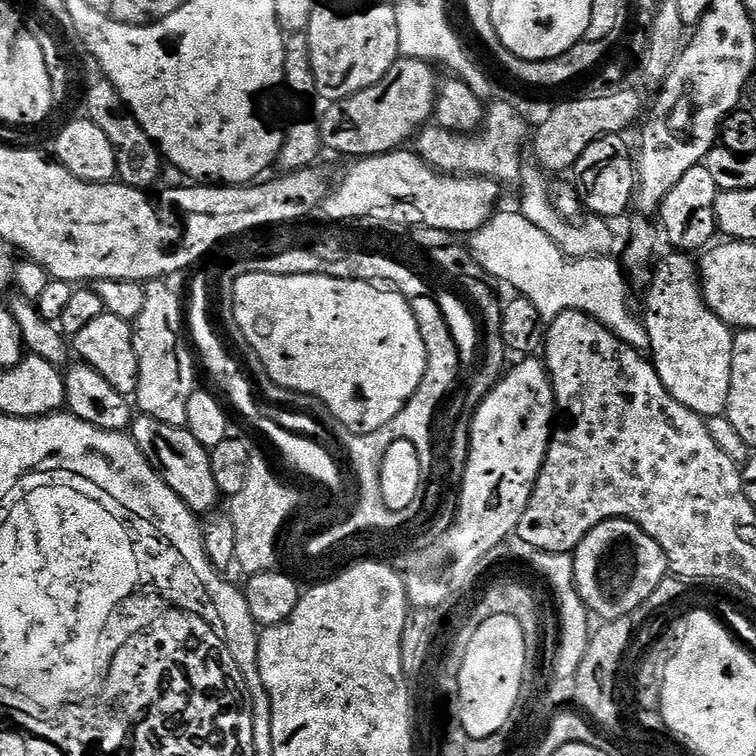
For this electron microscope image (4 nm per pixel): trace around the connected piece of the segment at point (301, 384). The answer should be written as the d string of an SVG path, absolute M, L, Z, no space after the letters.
M254 271L243 274L233 286L233 314L238 326L246 336L246 342L251 350L258 354L266 374L280 386L313 395L320 398L330 408L334 418L342 422L345 430L352 434L376 431L386 426L394 419L403 407L411 400L411 396L418 390L419 383L426 374L426 346L422 343L422 334L418 331L418 322L414 322L414 314L409 297L401 296L395 290L384 286L377 286L367 280L339 280L333 276L283 276L282 274L266 274Z

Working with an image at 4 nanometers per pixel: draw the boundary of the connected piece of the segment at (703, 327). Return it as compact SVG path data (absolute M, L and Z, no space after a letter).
M670 252L661 263L657 263L648 284L646 314L643 313L642 323L647 330L650 358L667 392L687 409L694 410L698 415L708 419L721 416L727 411L734 332L728 324L709 310L704 300L703 289L697 280L698 268L692 259L693 257L687 253Z

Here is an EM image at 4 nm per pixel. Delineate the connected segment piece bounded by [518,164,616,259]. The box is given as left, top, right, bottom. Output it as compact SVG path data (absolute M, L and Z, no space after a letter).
M530 164L521 167L520 187L522 186L522 198L518 204L518 210L524 217L538 226L547 237L555 242L569 259L584 259L588 256L607 255L611 253L611 248L616 244L607 221L601 217L590 216L588 220L582 222L568 219L561 215L556 209L555 201L552 197L552 188L548 186L549 177L545 171L537 165Z

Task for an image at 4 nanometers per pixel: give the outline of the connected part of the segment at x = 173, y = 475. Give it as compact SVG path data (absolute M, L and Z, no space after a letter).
M140 414L130 425L130 435L138 450L142 450L145 458L155 466L166 486L170 486L170 490L174 490L174 494L178 494L192 512L207 514L217 507L222 491L211 469L212 453L198 442L198 438L194 438L188 427L170 426L158 418Z

